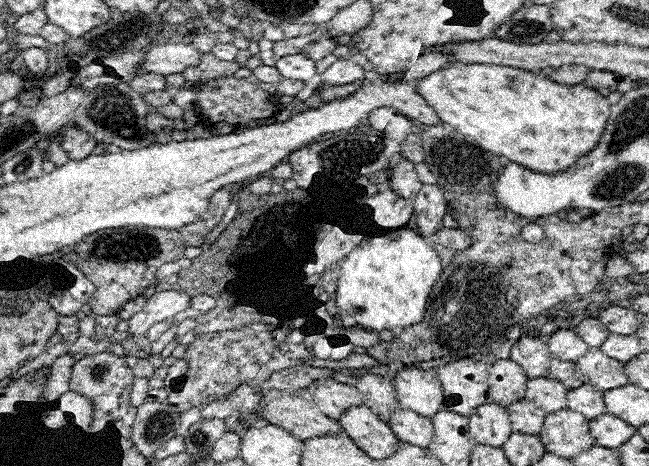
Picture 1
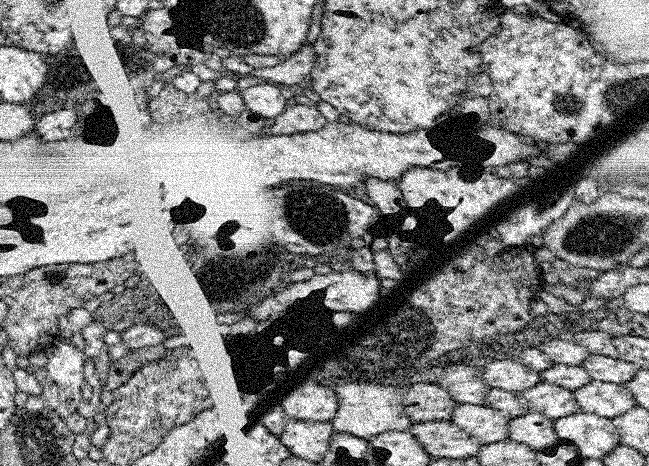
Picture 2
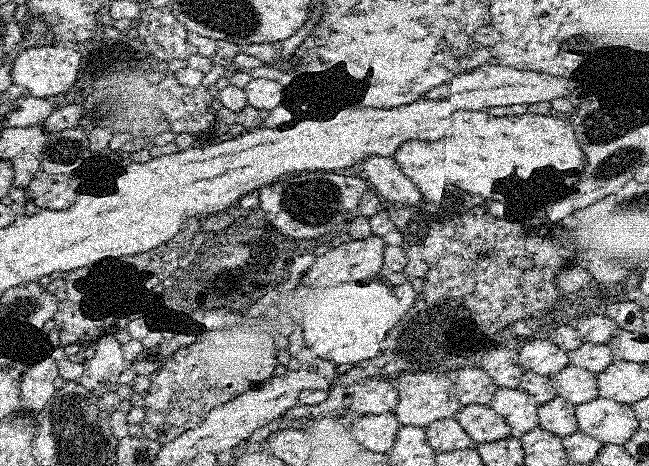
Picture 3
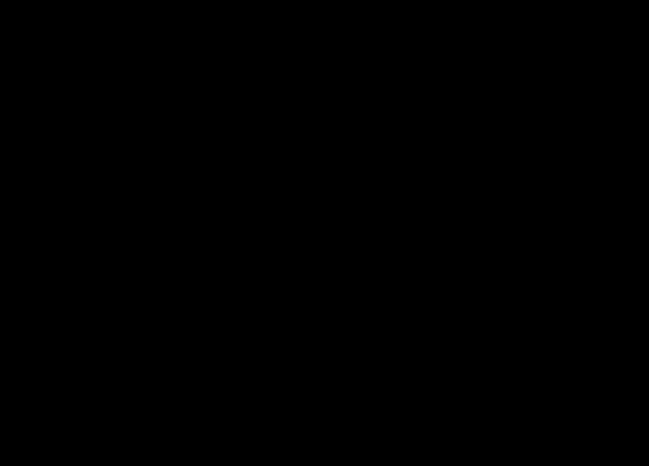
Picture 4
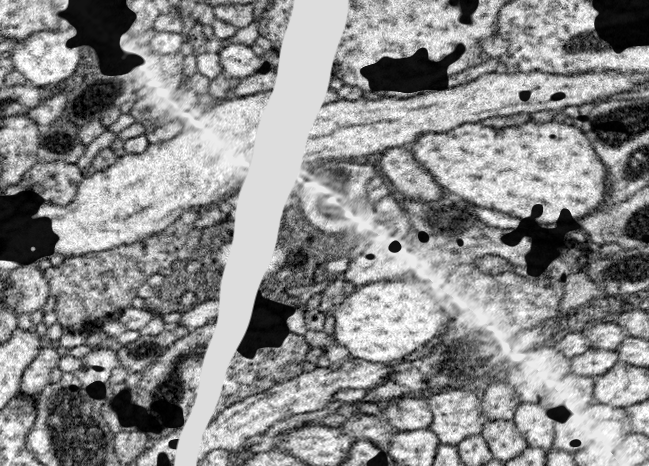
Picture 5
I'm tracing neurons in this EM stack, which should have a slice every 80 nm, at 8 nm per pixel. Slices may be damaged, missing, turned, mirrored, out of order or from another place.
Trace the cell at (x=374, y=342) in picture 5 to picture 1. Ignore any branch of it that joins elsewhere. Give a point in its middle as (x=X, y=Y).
(x=391, y=280)

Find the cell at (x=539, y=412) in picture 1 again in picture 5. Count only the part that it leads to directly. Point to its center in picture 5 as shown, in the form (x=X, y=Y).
(x=504, y=439)

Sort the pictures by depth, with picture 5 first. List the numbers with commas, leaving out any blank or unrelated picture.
5, 3, 2, 1

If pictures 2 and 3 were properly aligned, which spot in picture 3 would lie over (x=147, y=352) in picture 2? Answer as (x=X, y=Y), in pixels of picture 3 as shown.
(x=193, y=341)

